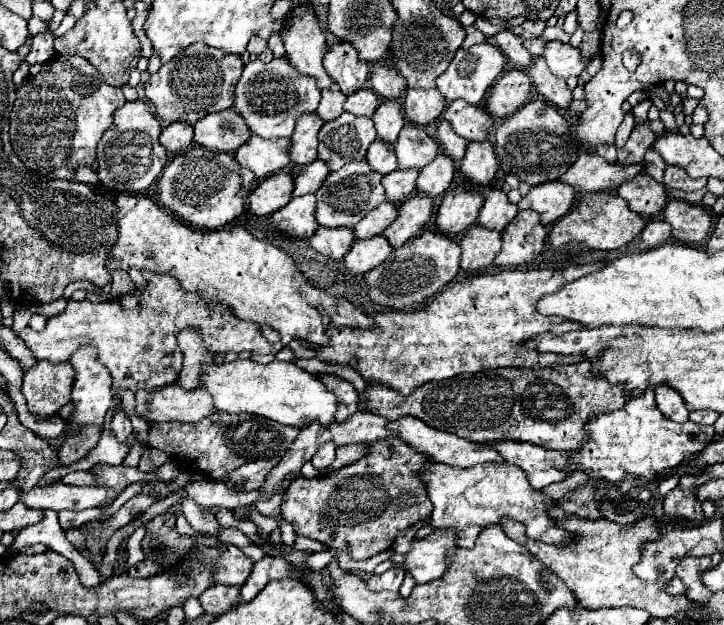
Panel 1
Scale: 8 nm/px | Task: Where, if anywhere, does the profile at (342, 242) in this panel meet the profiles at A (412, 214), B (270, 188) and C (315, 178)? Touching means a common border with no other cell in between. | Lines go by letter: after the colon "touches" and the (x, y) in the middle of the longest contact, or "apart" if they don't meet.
A: apart
B: apart
C: apart

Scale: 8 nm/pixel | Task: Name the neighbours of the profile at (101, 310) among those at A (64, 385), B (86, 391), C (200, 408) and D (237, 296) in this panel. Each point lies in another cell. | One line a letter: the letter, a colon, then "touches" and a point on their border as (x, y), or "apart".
A: touches (52, 363)
B: touches (98, 361)
C: touches (157, 389)
D: touches (232, 313)

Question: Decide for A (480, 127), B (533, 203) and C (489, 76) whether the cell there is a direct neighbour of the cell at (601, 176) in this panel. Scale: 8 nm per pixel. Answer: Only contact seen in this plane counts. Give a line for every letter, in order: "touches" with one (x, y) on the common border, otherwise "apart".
A: apart
B: touches (570, 185)
C: apart

